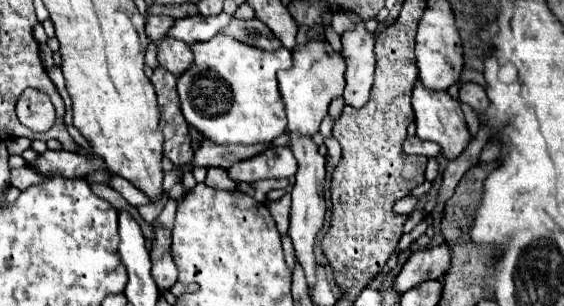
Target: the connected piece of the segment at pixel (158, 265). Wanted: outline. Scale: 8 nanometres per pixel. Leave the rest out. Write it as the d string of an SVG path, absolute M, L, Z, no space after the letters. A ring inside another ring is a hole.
M154 227L154 241L150 249L152 257L152 277L158 289L170 289L178 279L176 263L172 261L172 231L166 227Z

